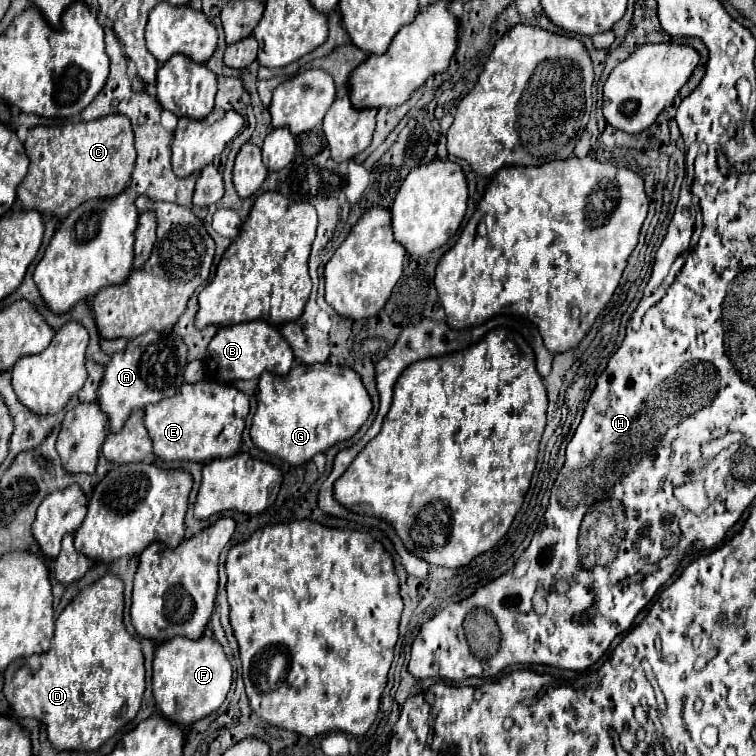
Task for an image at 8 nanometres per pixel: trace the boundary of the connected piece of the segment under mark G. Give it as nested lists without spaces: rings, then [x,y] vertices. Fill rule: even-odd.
[[[331,363],[297,365],[287,375],[261,375],[257,411],[253,415],[253,443],[279,459],[301,465],[327,447],[351,439],[371,413],[371,399],[357,371]]]

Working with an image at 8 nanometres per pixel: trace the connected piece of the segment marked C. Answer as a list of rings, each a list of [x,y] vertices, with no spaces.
[[[105,115],[95,121],[61,127],[33,127],[25,141],[25,151],[31,165],[17,189],[17,197],[27,209],[51,213],[59,219],[89,199],[125,191],[135,163],[133,129],[125,115]]]

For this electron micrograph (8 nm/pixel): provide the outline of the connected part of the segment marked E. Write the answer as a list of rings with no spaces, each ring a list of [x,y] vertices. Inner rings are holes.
[[[215,381],[185,383],[175,397],[161,399],[145,409],[145,427],[153,439],[153,451],[163,461],[207,463],[217,457],[231,457],[241,447],[241,433],[249,415],[249,397],[235,387]]]

